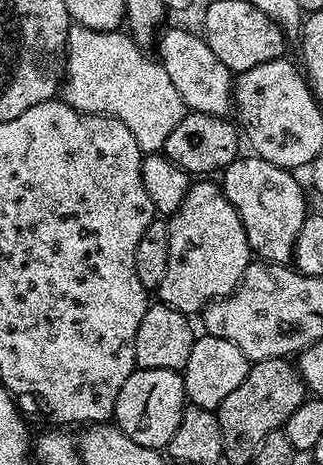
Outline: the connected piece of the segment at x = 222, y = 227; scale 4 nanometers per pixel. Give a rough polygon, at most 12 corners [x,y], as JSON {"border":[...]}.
{"border":[[194,180],[168,218],[160,304],[197,315],[251,263],[220,184]]}

